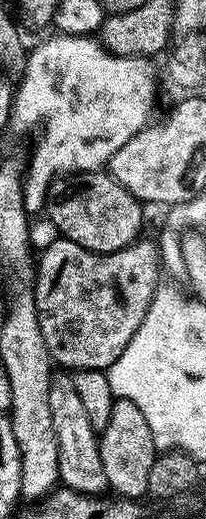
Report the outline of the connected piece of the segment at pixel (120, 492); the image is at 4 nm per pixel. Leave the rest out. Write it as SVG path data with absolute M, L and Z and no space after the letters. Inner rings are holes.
M115 398L109 412L109 422L98 439L108 487L118 497L142 499L147 494L149 468L153 468L157 451L153 432L149 432L149 424L145 424L141 408L124 398Z

